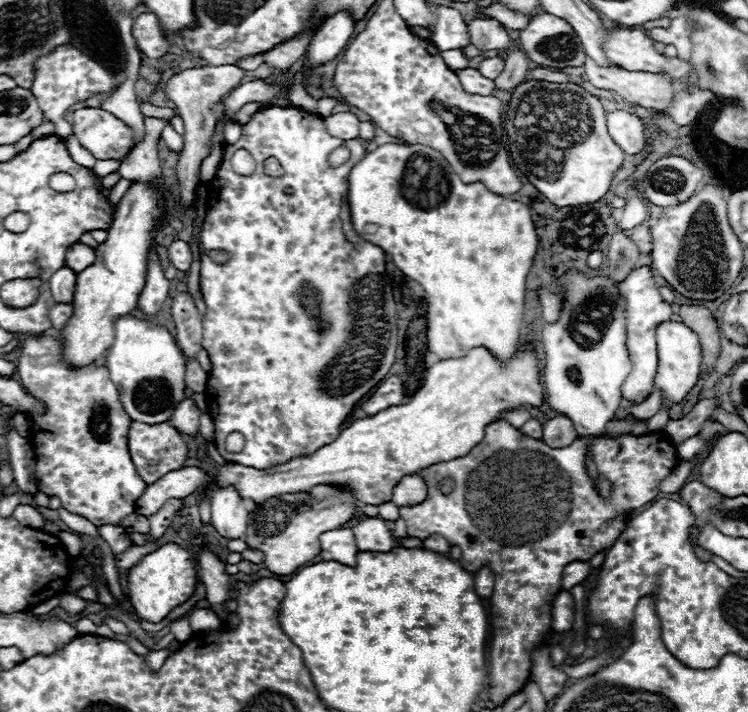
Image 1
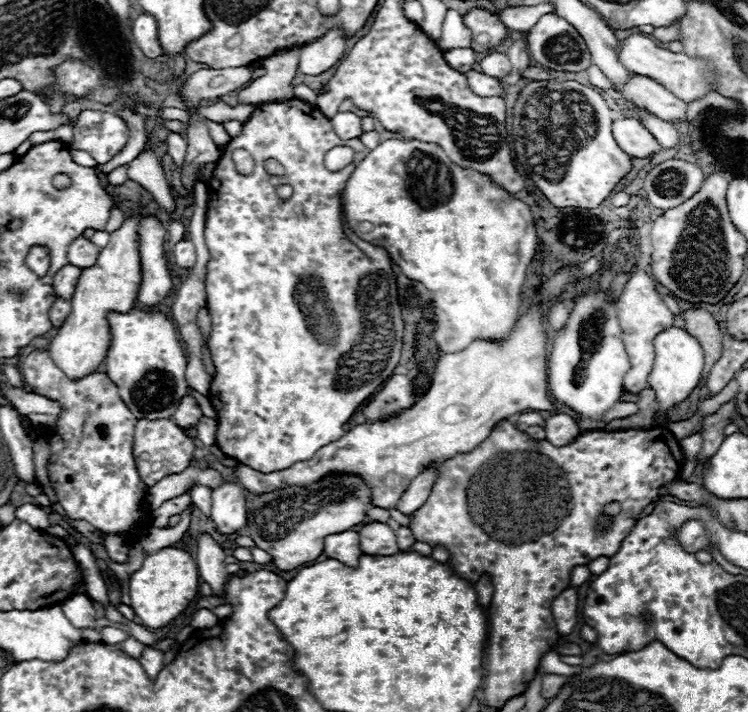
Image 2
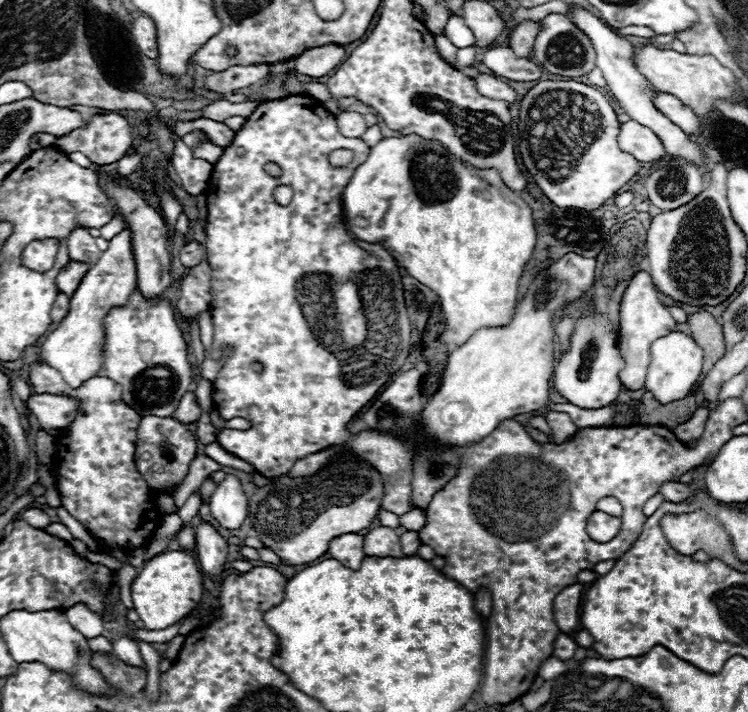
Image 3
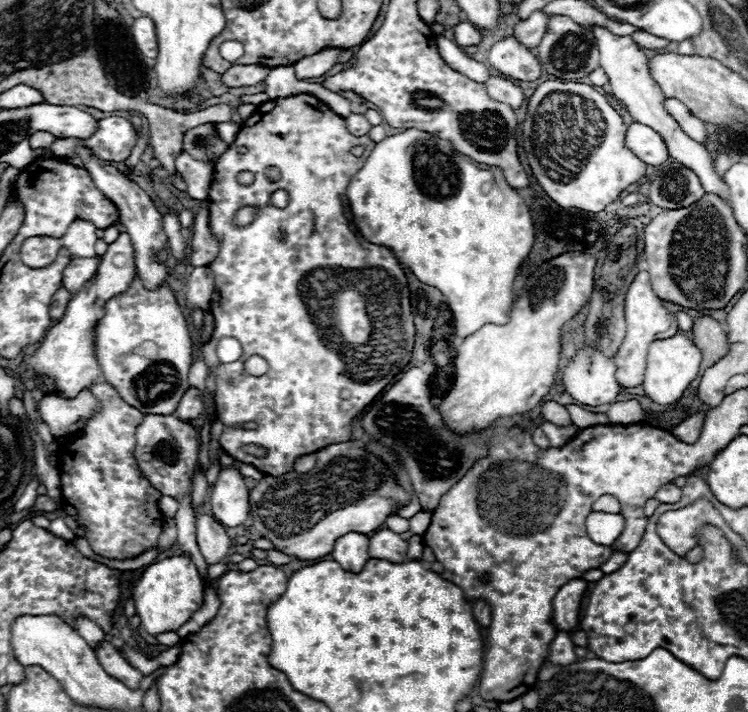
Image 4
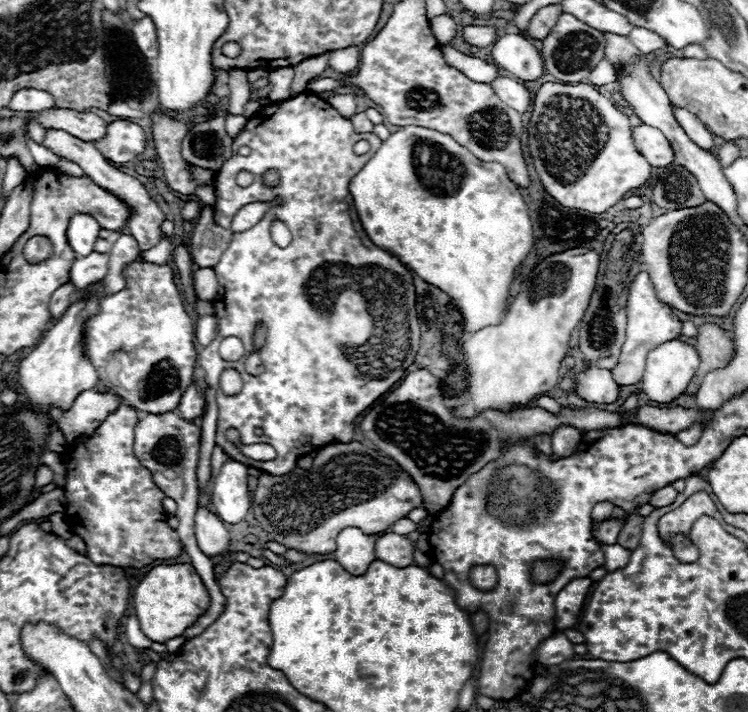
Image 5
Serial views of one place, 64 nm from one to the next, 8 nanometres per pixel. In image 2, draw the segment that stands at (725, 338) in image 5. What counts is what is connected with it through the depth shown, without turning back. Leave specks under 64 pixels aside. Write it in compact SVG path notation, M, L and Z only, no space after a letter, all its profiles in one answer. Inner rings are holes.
M686 310L682 312L682 318L686 322L686 330L696 336L700 346L704 348L706 366L704 372L710 372L712 364L722 356L722 330L714 316L708 310Z

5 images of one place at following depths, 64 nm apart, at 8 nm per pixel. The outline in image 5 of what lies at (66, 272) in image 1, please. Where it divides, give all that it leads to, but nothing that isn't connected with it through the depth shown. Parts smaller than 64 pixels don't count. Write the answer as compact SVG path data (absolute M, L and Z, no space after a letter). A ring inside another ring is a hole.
M92 252L86 258L78 258L70 270L70 282L76 284L76 288L86 288L88 284L102 280L108 272L108 260L110 260L108 252L106 254Z

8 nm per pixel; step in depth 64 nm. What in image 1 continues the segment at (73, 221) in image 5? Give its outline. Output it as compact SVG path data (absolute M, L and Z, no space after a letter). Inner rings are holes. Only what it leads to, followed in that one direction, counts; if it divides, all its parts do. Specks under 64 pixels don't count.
M82 242L72 244L66 252L66 266L70 266L76 274L82 272L84 268L88 268L94 260L96 260L96 250Z

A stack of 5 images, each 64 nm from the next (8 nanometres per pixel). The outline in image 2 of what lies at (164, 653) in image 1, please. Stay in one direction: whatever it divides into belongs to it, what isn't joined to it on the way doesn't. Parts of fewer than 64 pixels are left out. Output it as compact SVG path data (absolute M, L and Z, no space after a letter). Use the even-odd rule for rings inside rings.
M144 646L144 652L142 652L142 656L140 656L140 664L144 666L144 670L146 670L146 674L148 674L148 678L150 678L152 682L156 680L158 672L162 670L160 660L164 660L164 654L162 654L160 650L154 650L154 648L150 648L150 646Z

